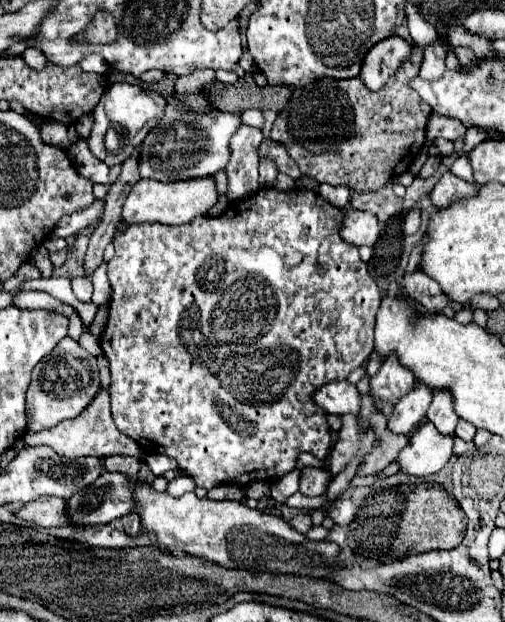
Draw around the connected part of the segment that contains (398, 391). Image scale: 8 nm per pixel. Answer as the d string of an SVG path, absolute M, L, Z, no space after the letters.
M389 356L381 364L379 372L371 378L373 396L381 398L381 400L389 400L393 404L401 396L405 396L407 392L411 392L413 386L415 386L413 374L407 368L403 368L395 356Z

